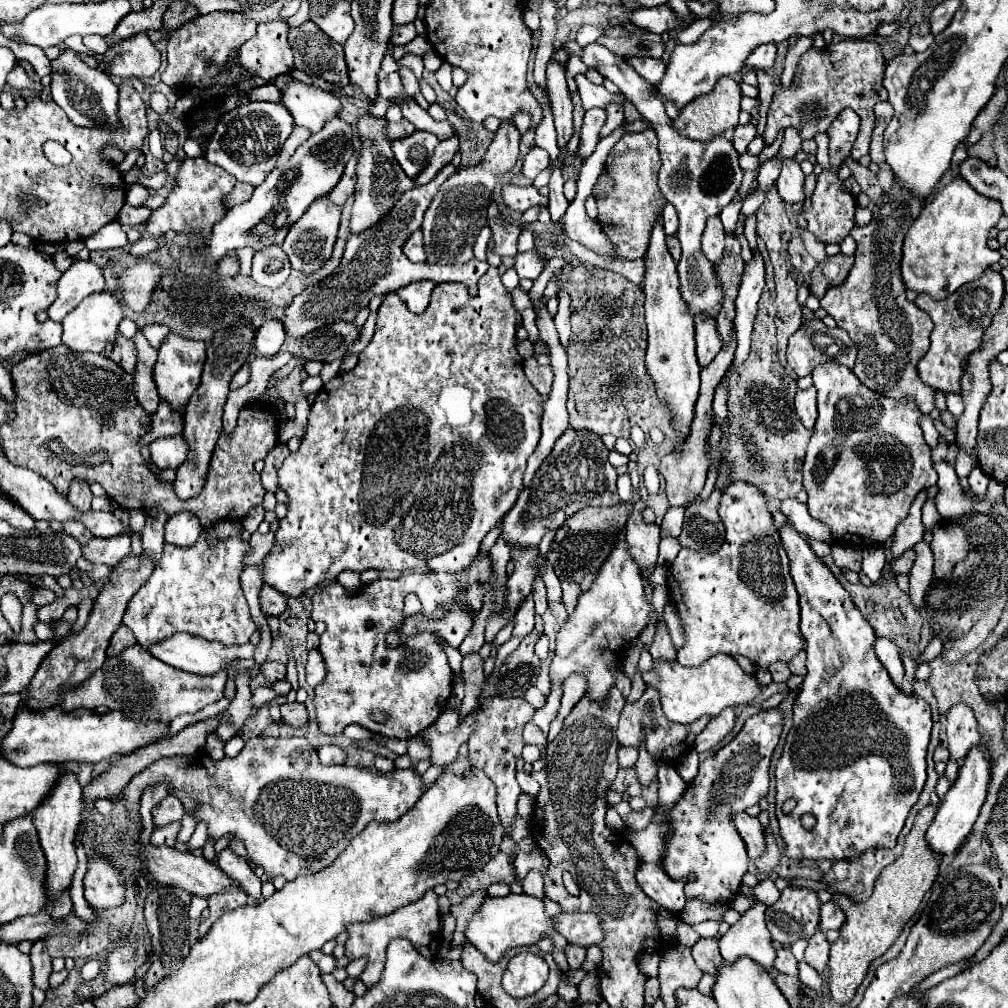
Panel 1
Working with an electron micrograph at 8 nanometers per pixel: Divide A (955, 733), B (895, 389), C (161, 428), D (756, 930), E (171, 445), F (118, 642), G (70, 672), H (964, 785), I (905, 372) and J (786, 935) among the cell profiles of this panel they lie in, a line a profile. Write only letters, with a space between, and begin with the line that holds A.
A
B I
C
D
E
F
G
H
J

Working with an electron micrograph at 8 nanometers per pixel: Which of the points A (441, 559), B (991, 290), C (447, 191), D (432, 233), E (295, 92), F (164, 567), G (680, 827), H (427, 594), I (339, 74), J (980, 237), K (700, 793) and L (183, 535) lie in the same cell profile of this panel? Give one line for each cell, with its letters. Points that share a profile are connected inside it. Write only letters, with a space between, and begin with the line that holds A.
A
B
C D
E
F
G K
H
I
J
L

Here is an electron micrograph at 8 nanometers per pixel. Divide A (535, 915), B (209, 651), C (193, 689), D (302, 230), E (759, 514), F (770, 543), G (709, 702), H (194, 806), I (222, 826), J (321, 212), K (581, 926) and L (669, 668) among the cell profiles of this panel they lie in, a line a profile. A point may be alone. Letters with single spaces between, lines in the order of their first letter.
A
B
C
D J
E F
G L
H I
K

